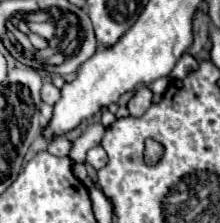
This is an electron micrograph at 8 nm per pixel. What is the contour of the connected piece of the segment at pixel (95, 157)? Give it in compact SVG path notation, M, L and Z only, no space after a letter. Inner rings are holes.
M98 145L98 147L94 147L94 149L88 151L86 161L88 161L94 169L102 169L102 167L108 163L108 157L104 157L104 149Z

